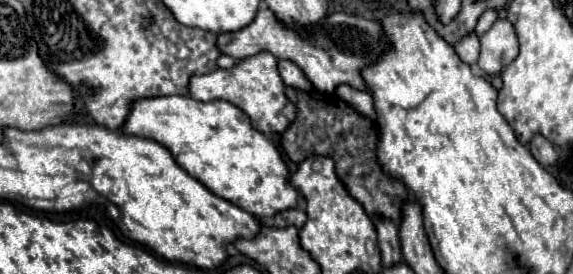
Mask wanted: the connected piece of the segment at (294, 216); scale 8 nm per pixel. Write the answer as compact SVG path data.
M291 209L291 211L285 211L283 213L283 217L287 219L287 223L289 225L295 225L297 229L301 229L303 225L305 225L305 221L307 221L307 215L305 215L305 211L303 209Z

